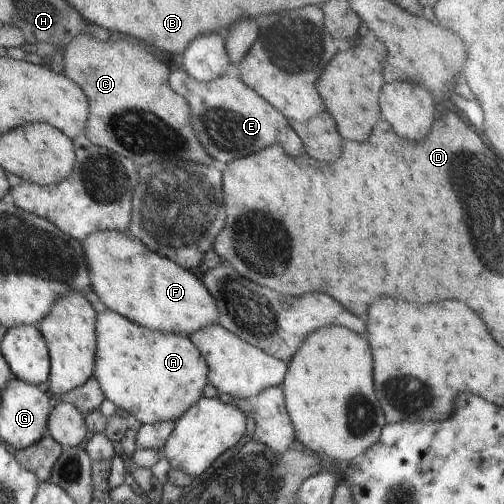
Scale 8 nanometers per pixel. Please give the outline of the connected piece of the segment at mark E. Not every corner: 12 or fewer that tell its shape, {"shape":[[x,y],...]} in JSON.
{"shape":[[172,70],[190,126],[226,164],[273,145],[302,154],[290,120],[235,72]]}

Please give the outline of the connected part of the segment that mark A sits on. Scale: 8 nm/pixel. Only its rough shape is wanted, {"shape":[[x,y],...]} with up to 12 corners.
{"shape":[[97,314],[93,377],[142,425],[203,396],[191,340]]}

